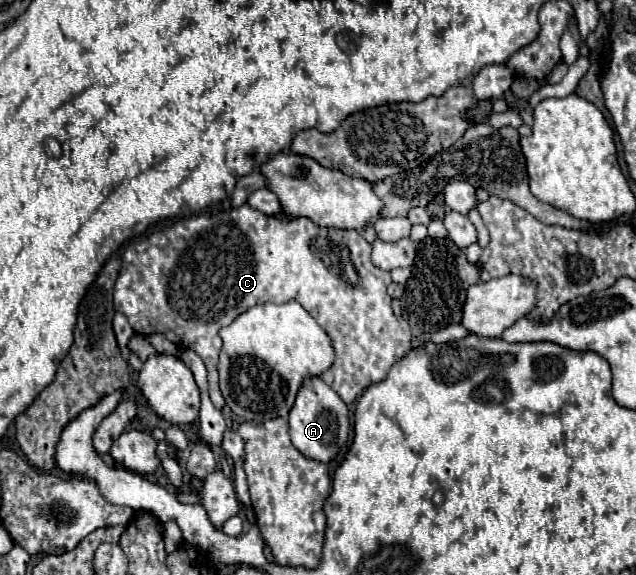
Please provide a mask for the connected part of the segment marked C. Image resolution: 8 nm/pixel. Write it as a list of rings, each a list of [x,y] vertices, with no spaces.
[[[243,204],[227,212],[211,210],[181,218],[171,226],[159,228],[147,238],[127,246],[121,260],[123,268],[115,282],[115,310],[127,316],[137,334],[163,334],[173,344],[197,352],[207,366],[209,392],[217,408],[225,406],[225,398],[219,390],[217,358],[221,344],[215,344],[215,334],[255,304],[299,300],[301,306],[331,334],[337,360],[321,374],[321,378],[345,404],[351,404],[369,384],[381,382],[387,376],[387,370],[411,350],[411,328],[391,310],[391,296],[387,294],[391,276],[371,264],[371,244],[357,230],[321,228],[309,218],[267,216],[249,204]]]

